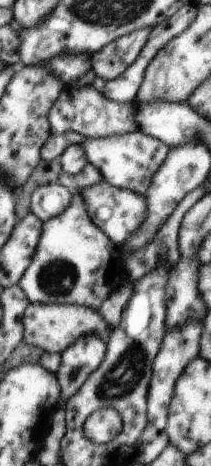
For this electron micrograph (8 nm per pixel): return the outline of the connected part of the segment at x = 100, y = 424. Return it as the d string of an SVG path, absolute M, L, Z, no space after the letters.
M93 411L85 420L84 434L92 442L106 444L121 433L124 423L117 411Z

